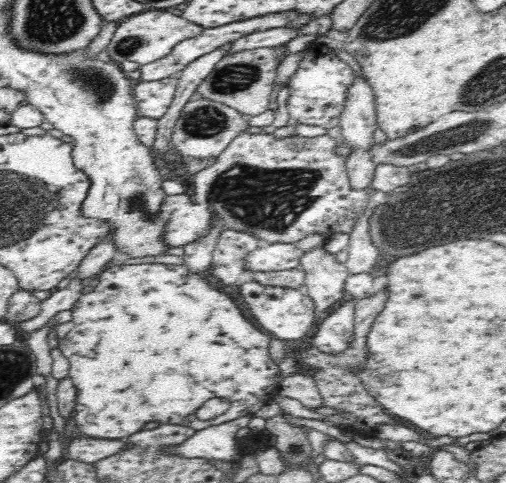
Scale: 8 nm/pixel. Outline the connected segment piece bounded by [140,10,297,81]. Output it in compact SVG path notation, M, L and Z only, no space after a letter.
M292 10L292 12L284 12L284 14L268 14L268 16L258 16L258 18L250 18L250 20L242 20L242 22L232 22L230 24L224 24L224 26L202 29L202 32L198 36L188 38L180 42L180 44L176 44L166 58L142 65L140 69L142 72L141 80L153 81L178 76L179 72L182 72L188 64L192 64L196 58L210 54L216 48L230 44L238 40L238 38L242 38L242 36L248 36L248 34L254 34L254 32L264 32L264 30L272 30L272 28L282 28L296 17L297 14Z

